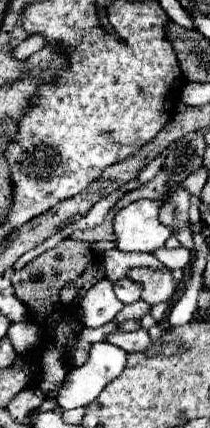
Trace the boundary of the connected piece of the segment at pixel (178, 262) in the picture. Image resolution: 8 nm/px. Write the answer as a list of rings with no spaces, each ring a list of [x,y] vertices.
[[[161,247],[159,251],[153,251],[151,255],[155,255],[159,261],[165,263],[165,267],[171,267],[171,269],[183,269],[191,261],[191,253],[185,247],[179,247],[179,249]]]

